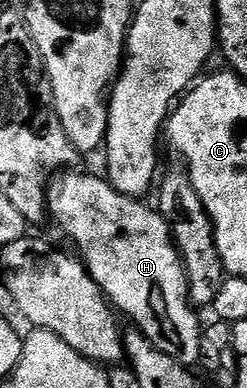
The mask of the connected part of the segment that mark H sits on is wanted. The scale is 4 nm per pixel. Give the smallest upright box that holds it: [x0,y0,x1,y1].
[46,171,202,367]

